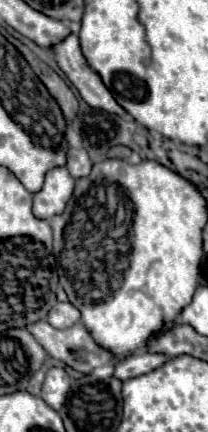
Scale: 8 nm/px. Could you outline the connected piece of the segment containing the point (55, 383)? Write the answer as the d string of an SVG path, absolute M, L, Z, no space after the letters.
M48 368L40 398L54 410L60 410L70 388L70 376L64 368Z

